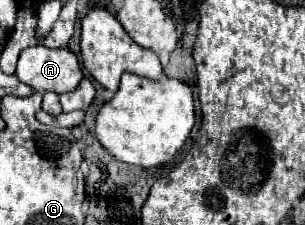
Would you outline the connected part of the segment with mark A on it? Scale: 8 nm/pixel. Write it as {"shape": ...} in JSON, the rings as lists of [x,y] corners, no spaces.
{"shape":[[[34,45],[34,47],[28,47],[20,53],[16,77],[36,91],[68,93],[68,91],[74,91],[74,87],[82,81],[82,65],[80,65],[78,57],[68,47],[50,49],[44,45]]]}

